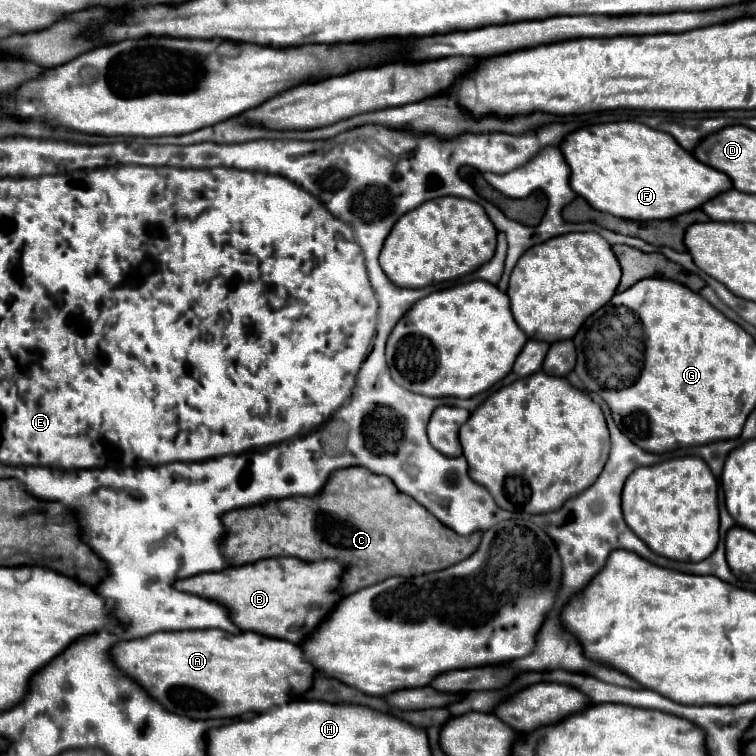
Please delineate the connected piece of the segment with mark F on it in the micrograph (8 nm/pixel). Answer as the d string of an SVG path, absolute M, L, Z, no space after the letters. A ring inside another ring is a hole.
M634 120L594 124L570 132L560 142L560 150L572 170L572 190L592 208L626 220L676 218L732 188L724 172L698 162L666 132Z

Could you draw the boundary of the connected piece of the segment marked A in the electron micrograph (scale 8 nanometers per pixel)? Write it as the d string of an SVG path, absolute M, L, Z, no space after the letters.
M184 630L184 632L156 632L152 636L120 642L112 648L114 662L122 672L132 676L152 698L160 700L164 708L188 718L238 718L246 712L262 714L274 706L286 704L304 696L314 684L314 666L304 656L298 644L270 638L258 632L228 634L224 630Z

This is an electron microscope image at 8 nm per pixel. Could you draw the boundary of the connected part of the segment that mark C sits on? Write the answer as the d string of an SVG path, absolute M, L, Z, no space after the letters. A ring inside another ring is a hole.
M354 466L332 474L318 496L290 496L224 514L228 534L224 552L230 566L274 556L296 556L306 562L342 560L348 568L338 582L342 596L354 594L390 576L414 576L444 570L476 552L474 534L460 536L436 520L422 504L400 492L388 476Z

